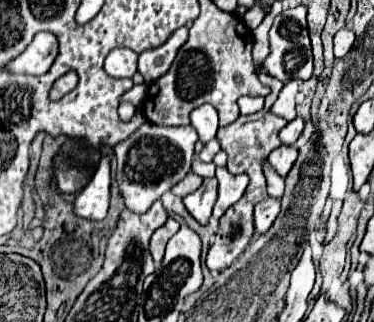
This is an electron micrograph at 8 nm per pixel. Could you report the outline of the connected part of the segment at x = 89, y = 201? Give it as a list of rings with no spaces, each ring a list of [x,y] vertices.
[[[113,151],[100,159],[92,181],[82,191],[78,191],[74,201],[74,213],[78,217],[90,221],[102,221],[106,217],[110,201],[110,155],[112,154]]]

